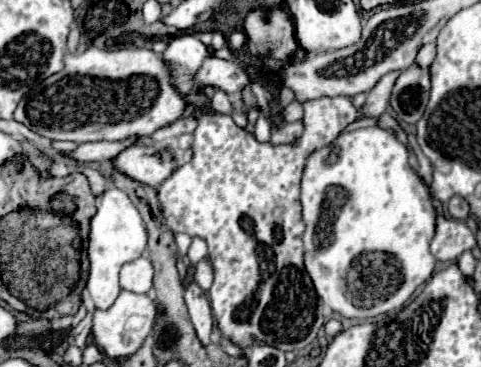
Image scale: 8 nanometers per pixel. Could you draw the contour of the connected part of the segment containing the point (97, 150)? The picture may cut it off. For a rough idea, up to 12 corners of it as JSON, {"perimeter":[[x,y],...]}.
{"perimeter":[[139,137],[81,143],[71,151],[81,163],[117,157]]}

